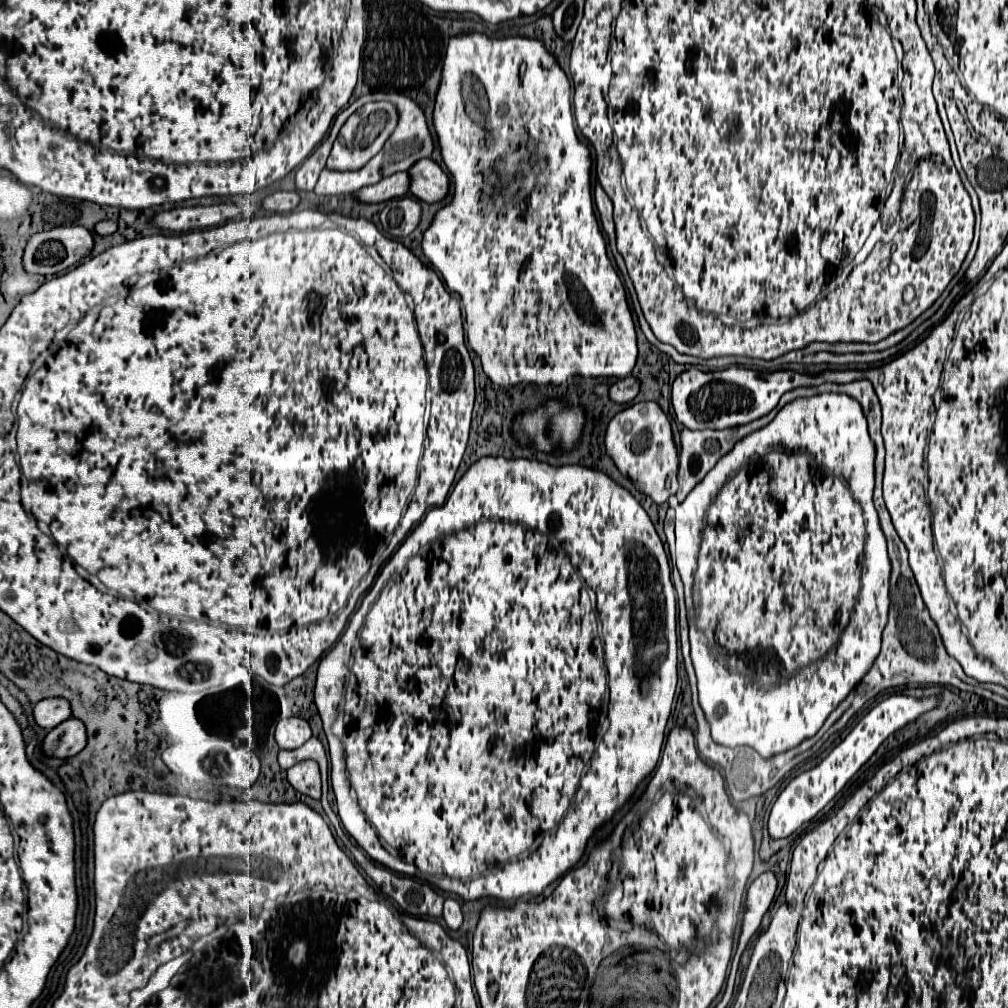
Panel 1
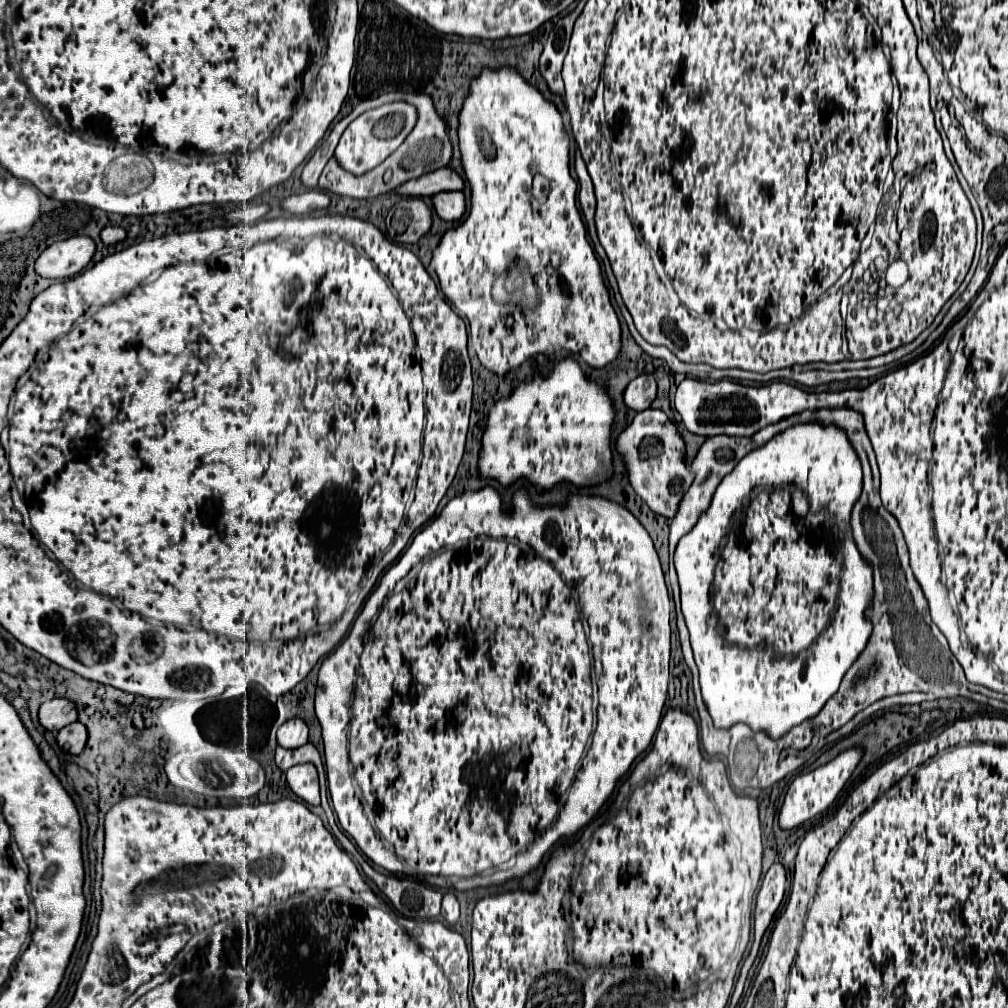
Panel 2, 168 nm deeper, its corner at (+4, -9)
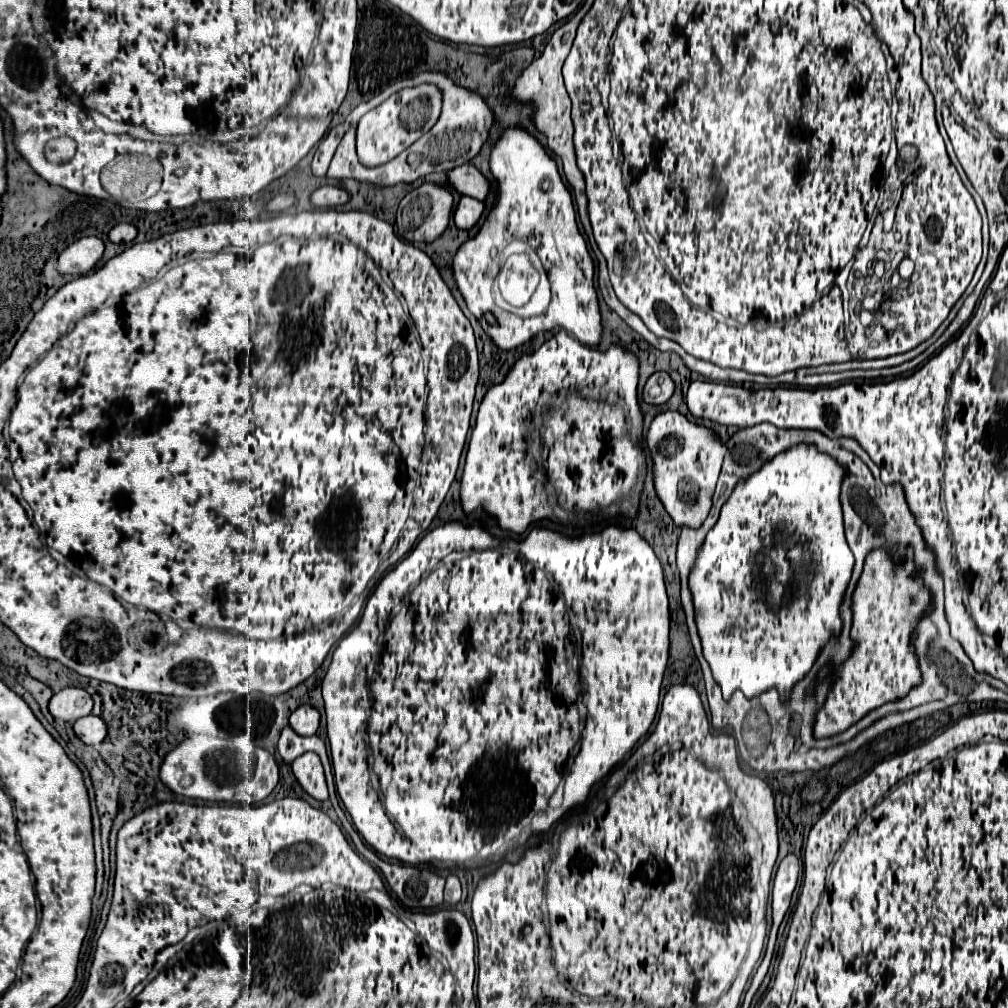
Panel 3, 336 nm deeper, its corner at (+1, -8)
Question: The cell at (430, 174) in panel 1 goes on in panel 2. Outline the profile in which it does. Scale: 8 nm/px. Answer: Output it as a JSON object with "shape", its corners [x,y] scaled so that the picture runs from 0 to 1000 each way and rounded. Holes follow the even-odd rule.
{"shape":[[[436,190],[428,196],[430,208],[436,212],[436,216],[449,220],[455,218],[461,210],[461,194],[457,190]]]}

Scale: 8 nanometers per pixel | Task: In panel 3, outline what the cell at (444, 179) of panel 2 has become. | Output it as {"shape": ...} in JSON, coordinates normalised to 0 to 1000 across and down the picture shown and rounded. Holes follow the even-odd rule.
{"shape":[[[466,162],[448,168],[444,172],[444,176],[446,176],[446,182],[458,193],[464,193],[464,195],[470,195],[474,199],[480,199],[484,195],[484,191],[486,191],[486,180]]]}

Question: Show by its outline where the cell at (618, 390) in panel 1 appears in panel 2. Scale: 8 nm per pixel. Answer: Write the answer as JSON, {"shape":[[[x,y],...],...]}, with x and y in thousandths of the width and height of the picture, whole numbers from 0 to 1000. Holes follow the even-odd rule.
{"shape":[[[638,371],[638,373],[630,375],[630,377],[626,377],[624,383],[622,383],[620,389],[618,389],[618,399],[620,399],[620,403],[626,405],[626,407],[632,407],[632,409],[644,405],[646,399],[650,397],[650,393],[648,393],[648,383],[650,383],[650,393],[652,393],[652,381],[650,381],[648,373]]]}

